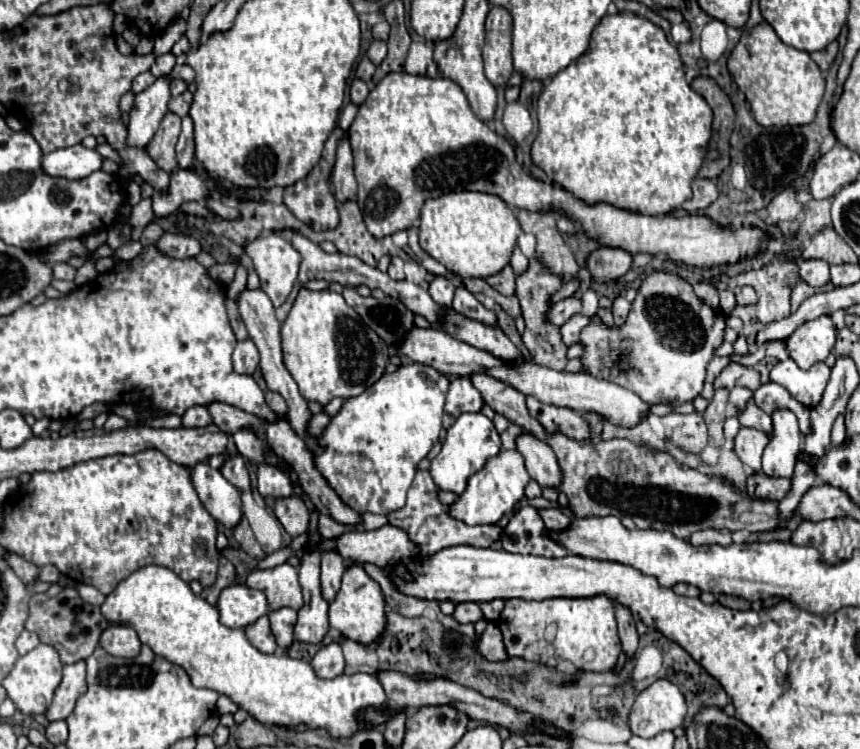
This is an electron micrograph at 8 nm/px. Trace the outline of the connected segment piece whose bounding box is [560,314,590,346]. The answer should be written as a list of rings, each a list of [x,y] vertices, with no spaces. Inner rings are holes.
[[[582,314],[572,316],[566,324],[560,326],[562,342],[564,342],[566,346],[570,346],[570,344],[578,344],[578,342],[580,342],[580,340],[578,340],[578,334],[580,334],[580,330],[582,330],[588,322],[590,322],[590,318],[586,318],[586,316],[582,316]]]

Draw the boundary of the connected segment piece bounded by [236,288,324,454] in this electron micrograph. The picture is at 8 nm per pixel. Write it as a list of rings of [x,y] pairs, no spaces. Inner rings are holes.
[[[244,288],[238,298],[236,298],[236,306],[238,306],[238,312],[246,324],[246,330],[250,334],[250,340],[256,344],[258,352],[260,352],[260,368],[262,368],[262,374],[264,374],[264,380],[268,384],[268,388],[272,392],[278,392],[286,404],[288,404],[288,422],[292,426],[292,430],[306,442],[306,448],[312,452],[312,454],[322,454],[322,444],[320,444],[320,438],[318,436],[310,436],[308,434],[308,422],[312,420],[312,412],[308,408],[308,402],[300,396],[298,392],[298,386],[294,382],[294,378],[288,374],[284,362],[282,362],[282,348],[280,348],[280,322],[276,320],[274,316],[274,306],[270,302],[270,298],[260,290],[260,288]]]

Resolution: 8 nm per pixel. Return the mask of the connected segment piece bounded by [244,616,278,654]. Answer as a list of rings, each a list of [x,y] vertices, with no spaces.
[[[262,616],[256,624],[248,626],[246,630],[246,636],[250,638],[250,644],[258,650],[262,650],[264,654],[274,654],[278,652],[278,644],[274,640],[274,634],[270,630],[270,622],[268,622],[268,616]]]

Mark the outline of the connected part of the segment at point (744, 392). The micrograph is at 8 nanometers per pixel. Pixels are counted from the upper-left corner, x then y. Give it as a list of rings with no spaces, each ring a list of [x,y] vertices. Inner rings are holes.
[[[734,388],[732,392],[730,392],[730,402],[732,402],[732,406],[736,408],[736,412],[738,412],[738,406],[746,406],[746,402],[752,398],[752,392],[748,390],[748,388]]]

